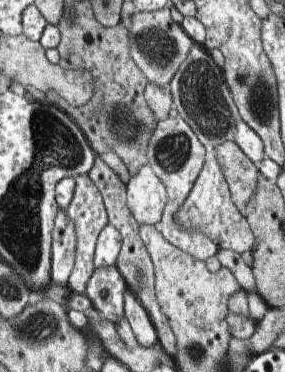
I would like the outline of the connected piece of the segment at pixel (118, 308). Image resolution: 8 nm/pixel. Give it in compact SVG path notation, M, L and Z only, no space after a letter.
M116 266L98 267L91 275L85 295L92 301L100 315L111 320L115 325L124 315L124 295L128 289L124 277Z

